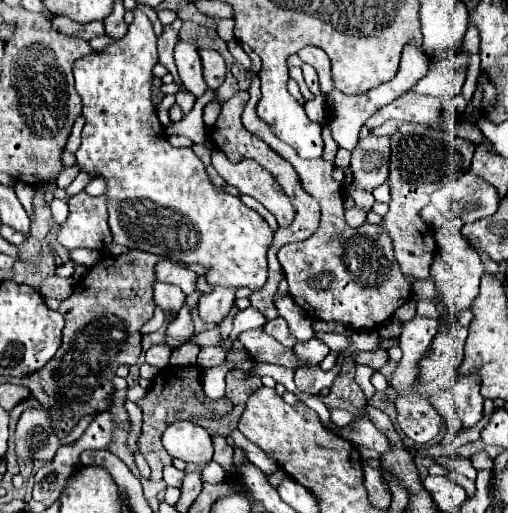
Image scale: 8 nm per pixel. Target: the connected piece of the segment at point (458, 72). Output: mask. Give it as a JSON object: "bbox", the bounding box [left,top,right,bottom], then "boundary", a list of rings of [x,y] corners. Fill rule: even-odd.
{"bbox":[412,52,468,98],"boundary":[[[460,52],[458,56],[450,56],[440,62],[434,62],[428,74],[414,84],[412,92],[424,94],[424,96],[436,96],[436,98],[452,98],[454,94],[460,94],[466,78],[464,76],[466,62],[468,60],[464,52]]]}

